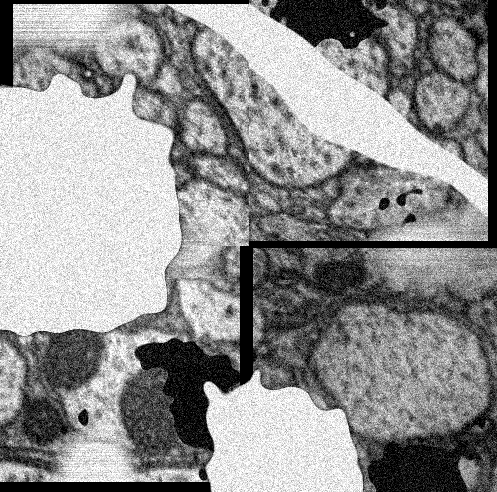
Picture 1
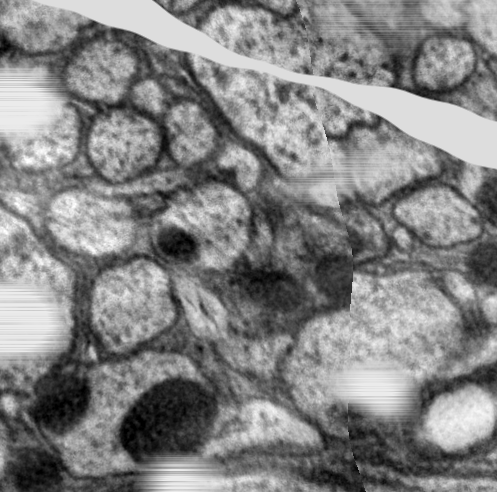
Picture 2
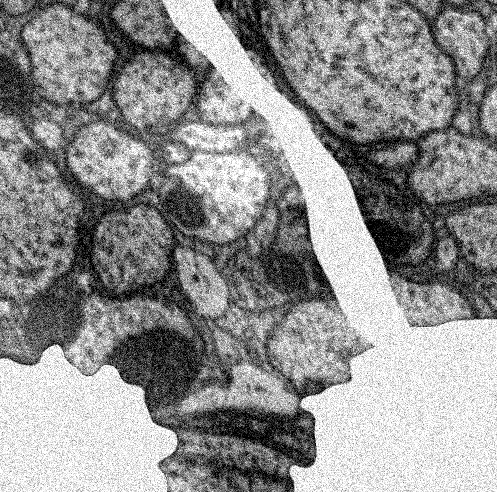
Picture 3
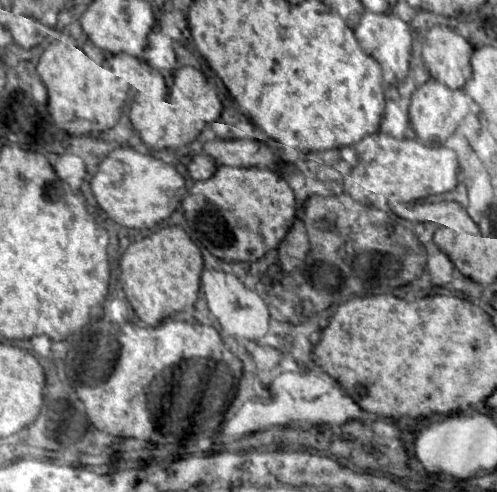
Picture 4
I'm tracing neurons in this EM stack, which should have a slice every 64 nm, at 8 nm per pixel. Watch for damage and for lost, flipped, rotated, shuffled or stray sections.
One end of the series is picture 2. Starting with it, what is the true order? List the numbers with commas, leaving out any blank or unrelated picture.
2, 3, 4, 1

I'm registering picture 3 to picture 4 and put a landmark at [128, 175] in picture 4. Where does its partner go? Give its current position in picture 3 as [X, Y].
[107, 149]

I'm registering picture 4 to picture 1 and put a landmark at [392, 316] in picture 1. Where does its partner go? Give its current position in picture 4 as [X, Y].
[402, 307]

